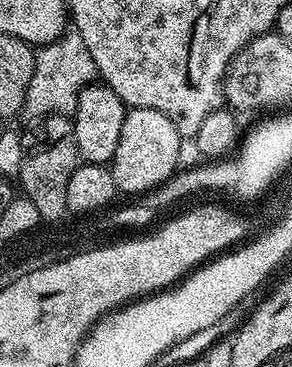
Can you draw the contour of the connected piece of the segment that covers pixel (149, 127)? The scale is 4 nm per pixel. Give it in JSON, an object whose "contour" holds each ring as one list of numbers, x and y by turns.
{"contour":[[154,108,129,109,124,115,122,137,118,139,118,148,114,148,114,156,110,163,117,191,121,195,141,196,155,190,156,187,161,187,176,174,181,165,180,142,182,136,170,120,170,116,154,112]]}

